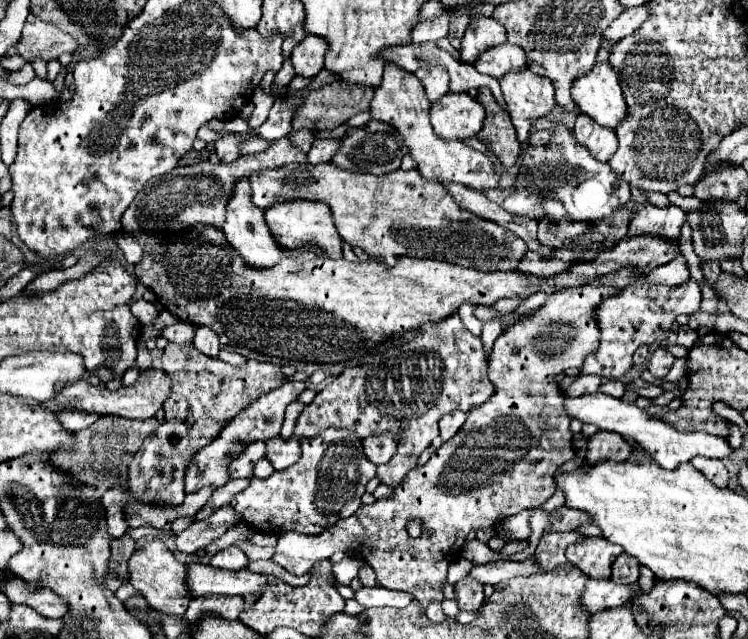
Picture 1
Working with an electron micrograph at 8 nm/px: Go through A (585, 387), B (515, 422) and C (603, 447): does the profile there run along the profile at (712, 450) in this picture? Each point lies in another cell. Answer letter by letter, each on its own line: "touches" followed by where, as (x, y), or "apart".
A: touches (582, 394)
B: touches (566, 410)
C: touches (618, 433)

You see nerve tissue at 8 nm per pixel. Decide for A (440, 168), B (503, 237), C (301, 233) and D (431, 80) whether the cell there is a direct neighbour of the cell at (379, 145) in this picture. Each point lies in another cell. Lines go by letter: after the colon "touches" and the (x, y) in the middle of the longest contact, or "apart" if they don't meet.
A: touches (396, 129)
B: touches (362, 172)
C: apart
D: apart

